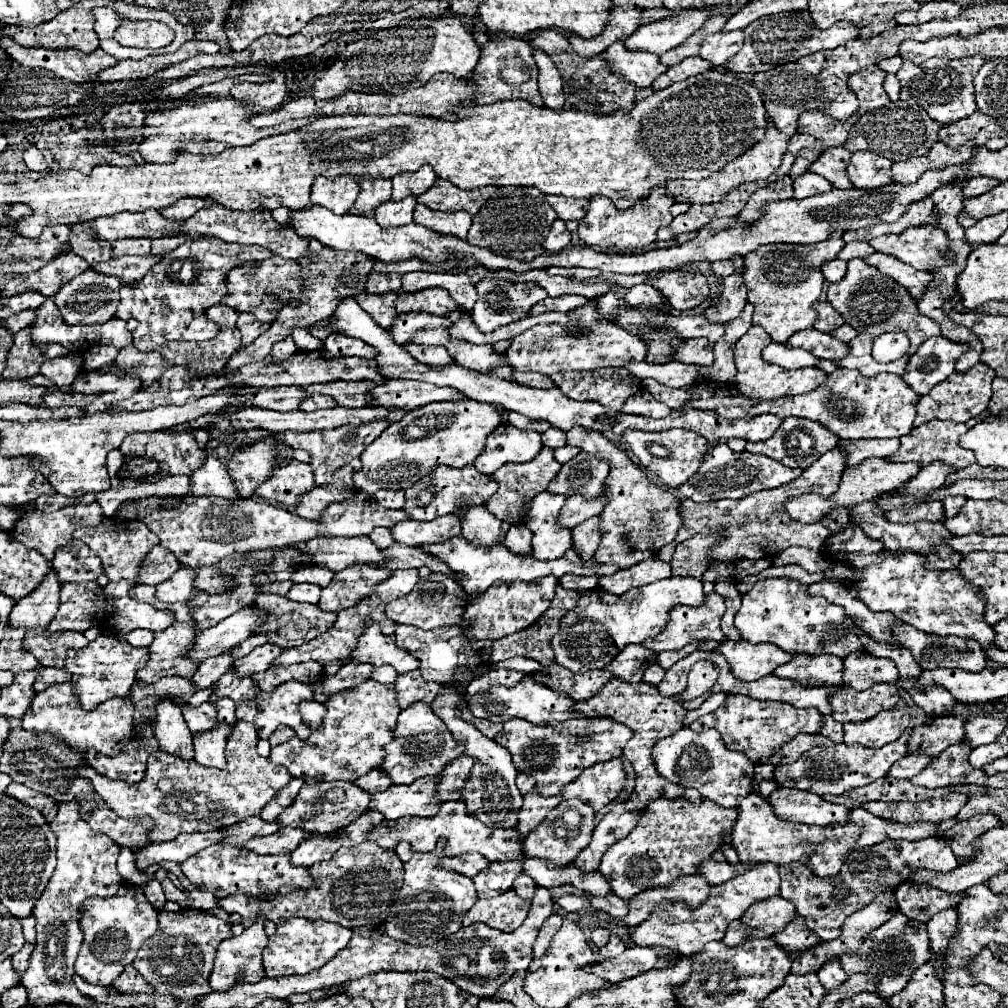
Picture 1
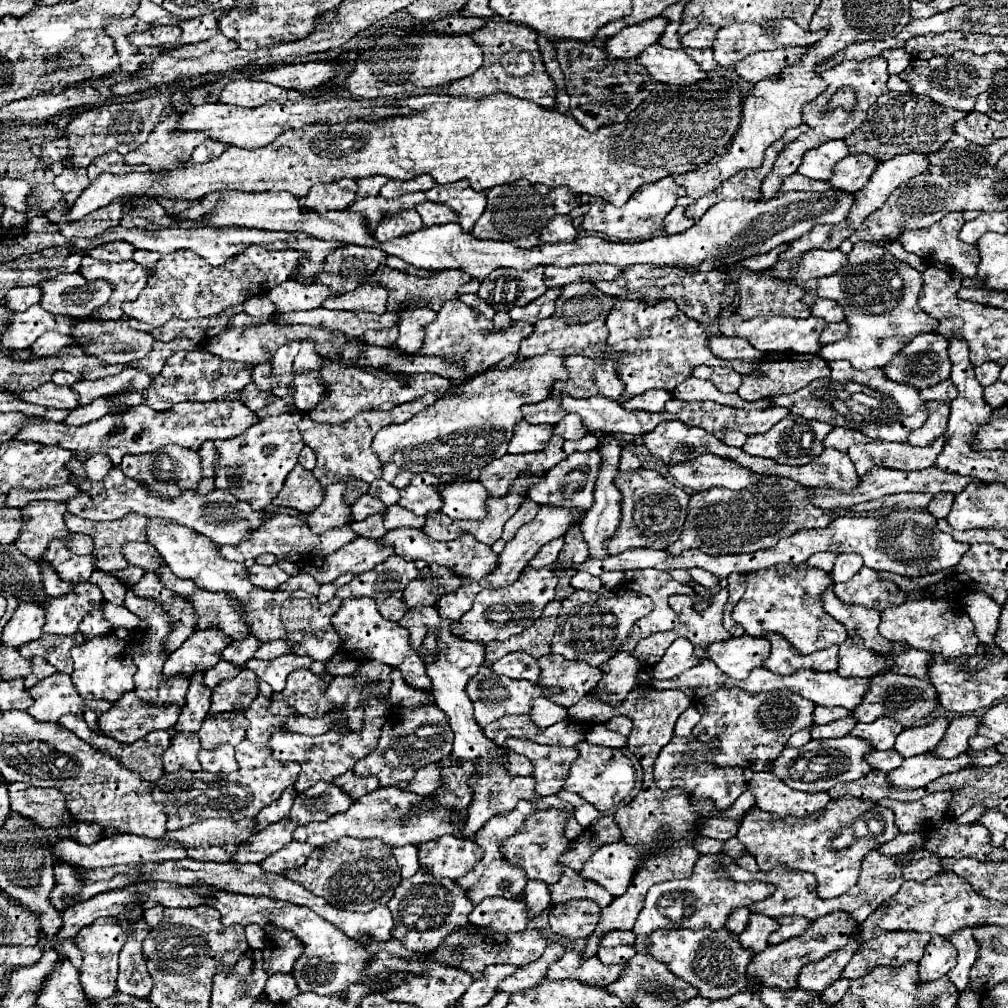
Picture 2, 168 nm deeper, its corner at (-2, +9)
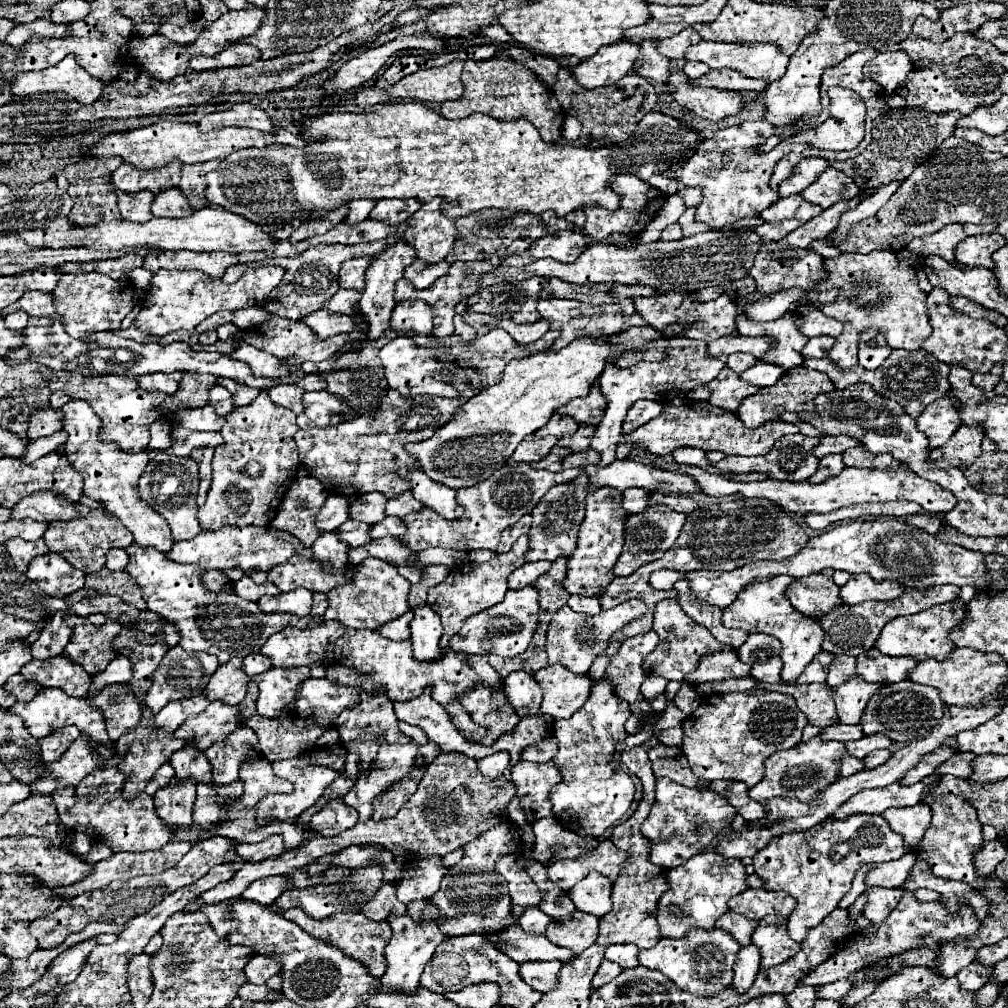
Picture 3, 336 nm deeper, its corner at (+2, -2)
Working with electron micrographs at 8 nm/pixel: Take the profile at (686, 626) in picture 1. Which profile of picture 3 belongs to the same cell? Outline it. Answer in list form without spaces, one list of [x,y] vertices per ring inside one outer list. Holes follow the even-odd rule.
[[[662,600],[654,608],[654,626],[652,630],[660,636],[658,646],[644,658],[644,674],[646,676],[662,676],[666,680],[684,680],[686,674],[694,672],[700,664],[700,660],[708,654],[720,652],[720,650],[730,650],[726,644],[720,644],[708,628],[702,624],[696,624],[692,618],[688,618],[678,600]]]

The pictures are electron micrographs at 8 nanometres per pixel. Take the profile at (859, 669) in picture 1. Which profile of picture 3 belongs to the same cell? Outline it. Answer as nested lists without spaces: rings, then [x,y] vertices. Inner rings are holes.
[[[838,654],[830,664],[826,684],[828,686],[840,686],[854,676],[856,676],[856,658],[848,656],[848,654]]]

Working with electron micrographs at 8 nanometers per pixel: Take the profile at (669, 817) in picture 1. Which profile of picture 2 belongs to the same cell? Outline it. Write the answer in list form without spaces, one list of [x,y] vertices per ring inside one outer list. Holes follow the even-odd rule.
[[[624,841],[610,843],[600,847],[588,859],[588,865],[584,865],[580,877],[602,885],[612,897],[620,897],[628,889],[638,863],[646,855],[648,853],[644,853],[642,847],[638,849],[636,845],[626,845]]]

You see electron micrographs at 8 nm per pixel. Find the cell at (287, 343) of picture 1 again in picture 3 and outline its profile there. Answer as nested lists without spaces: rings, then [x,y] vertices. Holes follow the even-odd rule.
[[[268,388],[260,392],[260,396],[248,404],[248,406],[237,407],[234,412],[225,417],[225,424],[220,430],[224,436],[224,444],[216,448],[214,460],[212,460],[212,486],[208,490],[208,500],[204,506],[200,506],[198,516],[200,516],[200,526],[204,530],[218,530],[220,526],[268,526],[272,516],[276,514],[286,490],[290,488],[292,480],[296,480],[296,470],[298,470],[298,452],[294,444],[294,434],[298,432],[296,424],[296,414],[290,410],[274,404],[268,398]],[[256,462],[260,464],[262,472],[256,478],[248,476],[248,466]]]

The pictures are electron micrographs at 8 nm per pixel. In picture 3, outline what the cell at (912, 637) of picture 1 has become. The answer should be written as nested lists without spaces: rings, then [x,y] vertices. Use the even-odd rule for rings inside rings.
[[[954,600],[952,604],[936,604],[910,616],[898,616],[892,618],[882,628],[880,638],[876,640],[876,648],[888,656],[912,656],[916,660],[926,660],[926,658],[946,660],[956,648],[948,636],[952,630],[956,630],[962,624],[962,620],[964,620],[964,604],[960,604],[960,600]]]

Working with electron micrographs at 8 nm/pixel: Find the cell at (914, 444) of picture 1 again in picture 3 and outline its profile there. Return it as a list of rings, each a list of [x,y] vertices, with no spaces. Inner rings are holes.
[[[944,396],[928,404],[928,408],[924,408],[924,412],[916,418],[916,424],[920,432],[928,436],[930,448],[936,448],[936,446],[942,446],[958,430],[962,420],[956,408],[952,408],[948,396]]]

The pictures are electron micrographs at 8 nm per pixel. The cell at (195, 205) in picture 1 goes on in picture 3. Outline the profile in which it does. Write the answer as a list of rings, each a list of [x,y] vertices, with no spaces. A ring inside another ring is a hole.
[[[172,188],[172,190],[156,194],[156,198],[152,202],[152,214],[168,216],[168,218],[186,218],[186,216],[194,214],[194,210],[190,208],[190,202],[180,192],[180,188]]]

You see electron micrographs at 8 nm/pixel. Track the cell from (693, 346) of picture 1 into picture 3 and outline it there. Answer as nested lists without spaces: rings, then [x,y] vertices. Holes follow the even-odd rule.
[[[730,354],[730,356],[726,358],[726,366],[728,366],[730,370],[734,370],[736,374],[744,372],[746,368],[750,368],[750,366],[754,366],[754,364],[756,364],[756,358],[750,356],[750,354]]]

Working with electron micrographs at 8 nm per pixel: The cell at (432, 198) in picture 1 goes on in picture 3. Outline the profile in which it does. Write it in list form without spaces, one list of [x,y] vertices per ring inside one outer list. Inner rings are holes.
[[[434,198],[412,216],[412,232],[406,232],[402,238],[416,248],[416,256],[428,264],[444,260],[444,256],[454,248],[458,230],[454,220],[444,216],[442,200]]]

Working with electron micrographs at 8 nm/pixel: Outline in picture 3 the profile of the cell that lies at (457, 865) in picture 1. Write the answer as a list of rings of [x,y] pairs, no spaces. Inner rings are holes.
[[[440,856],[412,860],[402,880],[398,882],[398,900],[408,904],[418,898],[432,898],[438,892],[440,880],[446,872],[448,868],[442,864]]]

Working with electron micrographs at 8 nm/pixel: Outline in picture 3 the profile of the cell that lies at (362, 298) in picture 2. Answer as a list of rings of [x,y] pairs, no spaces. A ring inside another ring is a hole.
[[[316,310],[304,316],[304,324],[308,324],[320,338],[328,338],[340,332],[352,332],[354,320],[346,314],[332,314],[328,310]]]

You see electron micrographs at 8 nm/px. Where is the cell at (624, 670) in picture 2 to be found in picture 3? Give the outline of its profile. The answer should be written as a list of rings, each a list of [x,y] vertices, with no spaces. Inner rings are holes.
[[[606,678],[592,686],[588,702],[568,720],[556,720],[554,736],[558,738],[558,754],[554,764],[560,768],[562,782],[552,790],[552,812],[564,828],[586,836],[602,836],[630,808],[634,800],[634,782],[620,770],[620,762],[612,758],[616,740],[626,736],[624,722],[632,716],[628,702],[620,700],[614,684]]]

